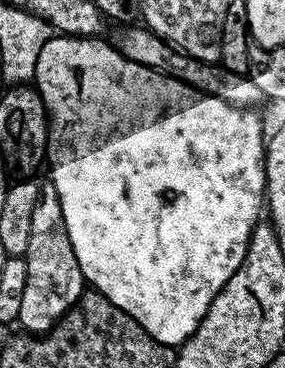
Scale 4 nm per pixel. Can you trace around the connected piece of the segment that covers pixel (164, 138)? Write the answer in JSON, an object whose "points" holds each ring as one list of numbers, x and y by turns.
{"points":[[59,33,48,39,37,57,33,83,47,107,45,163,48,168,51,166,49,182,55,186,61,213,65,217,65,229,69,229,69,245,73,245,73,253,77,253,77,265,81,265,84,280,106,299,113,301,117,309,129,313,129,317,133,317,133,321,137,321,145,333,167,347,178,348,194,333,213,297,217,297,217,293,241,265,251,230,260,222,259,210,264,210,267,186,267,176,263,174,265,131,263,135,263,123,259,120,258,110,234,107,212,95,201,95,173,77,129,61,119,52,118,47,103,41,99,37,72,37]]}

